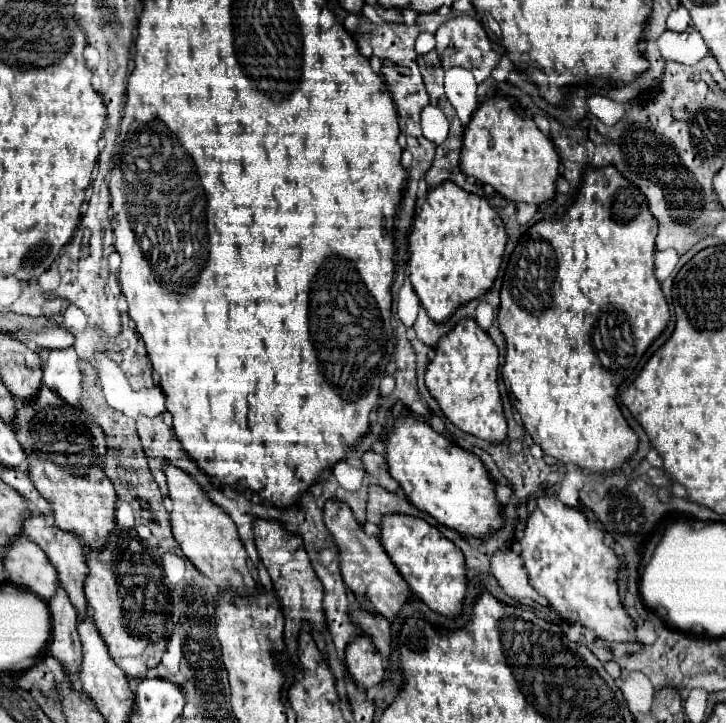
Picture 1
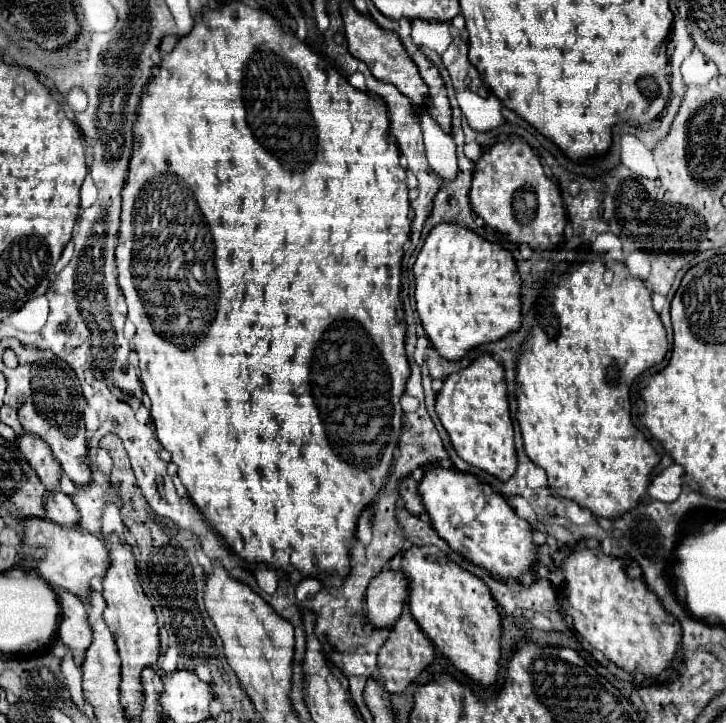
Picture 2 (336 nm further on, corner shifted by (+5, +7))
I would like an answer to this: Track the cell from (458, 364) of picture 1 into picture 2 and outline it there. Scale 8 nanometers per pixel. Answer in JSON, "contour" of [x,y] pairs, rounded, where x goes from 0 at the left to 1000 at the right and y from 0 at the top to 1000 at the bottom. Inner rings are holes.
{"contour":[[[661,491],[647,508],[612,524],[612,535],[601,549],[601,571],[620,602],[625,624],[645,643],[658,646],[689,665],[700,665],[708,657],[711,629],[700,538],[694,510],[675,491]]]}

